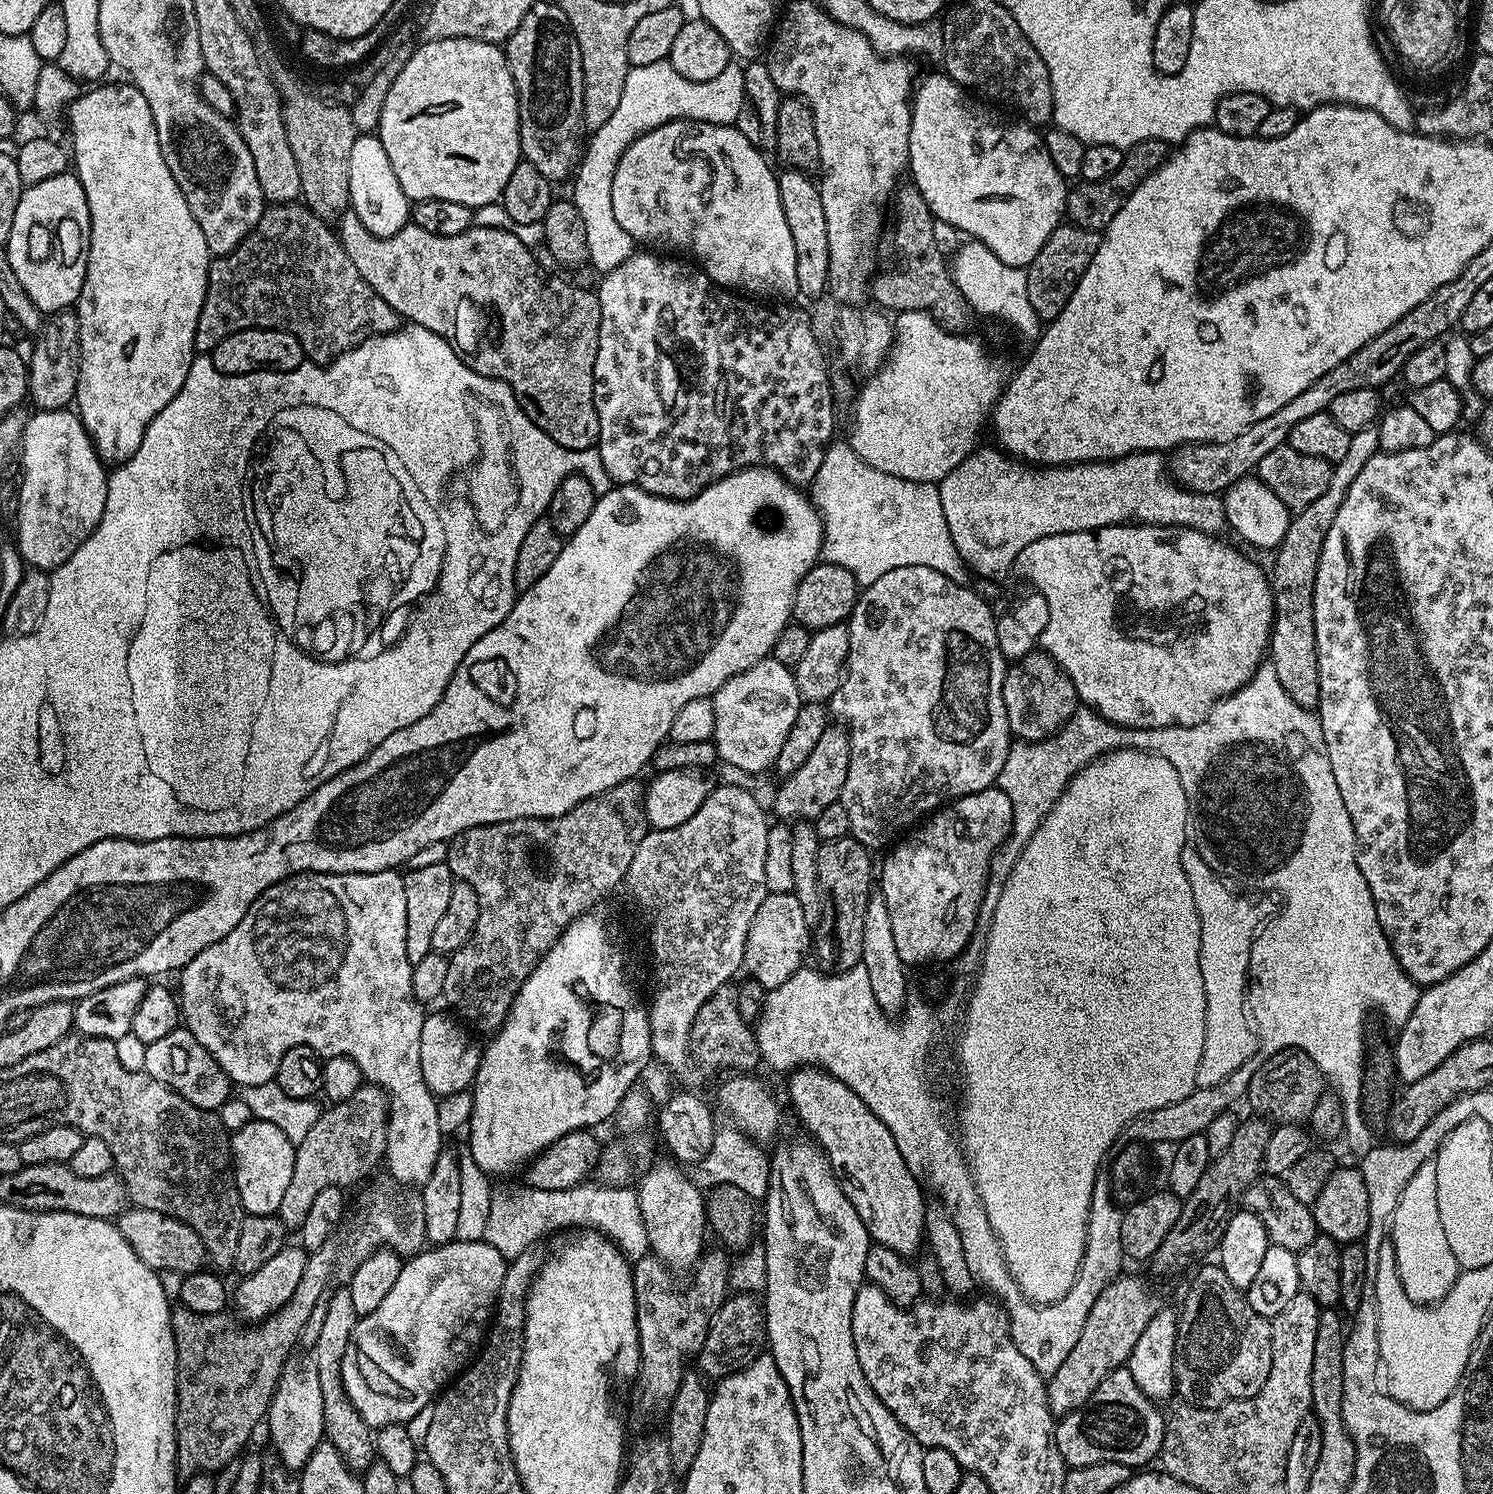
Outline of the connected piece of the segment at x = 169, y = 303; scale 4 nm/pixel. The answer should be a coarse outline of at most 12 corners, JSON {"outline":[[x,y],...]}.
{"outline":[[135,86],[66,111],[90,250],[75,411],[127,462],[210,253]]}

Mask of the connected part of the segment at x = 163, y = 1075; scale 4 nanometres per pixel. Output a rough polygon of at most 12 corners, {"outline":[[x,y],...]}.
{"outline":[[183,1026],[147,1045],[144,1071],[195,1108],[234,1085]]}

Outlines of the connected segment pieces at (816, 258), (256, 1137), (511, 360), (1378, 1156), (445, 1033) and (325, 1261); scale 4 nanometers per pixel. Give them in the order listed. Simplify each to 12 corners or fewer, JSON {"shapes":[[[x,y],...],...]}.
{"shapes":[[[777,175],[782,214],[794,238],[798,286],[828,287],[830,238],[817,181]],[[274,1122],[231,1133],[245,1213],[274,1216],[294,1174],[296,1145]],[[513,232],[342,255],[397,317],[506,382],[558,446],[596,448],[595,291]],[[1440,1116],[1416,1140],[1372,1148],[1358,1161],[1366,1185],[1367,1251],[1392,1240],[1398,1198],[1439,1154]],[[449,1011],[425,1015],[423,1080],[440,1098],[469,1089],[483,1056]],[[342,1256],[245,1326],[173,1307],[176,1470],[216,1474],[261,1427]]]}

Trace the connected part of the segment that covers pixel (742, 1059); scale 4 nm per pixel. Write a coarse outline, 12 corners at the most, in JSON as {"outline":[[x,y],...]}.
{"outline":[[735,983],[702,1002],[690,1052],[708,1068],[748,1074],[762,1061],[738,1014]]}

